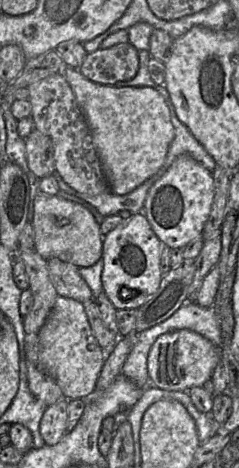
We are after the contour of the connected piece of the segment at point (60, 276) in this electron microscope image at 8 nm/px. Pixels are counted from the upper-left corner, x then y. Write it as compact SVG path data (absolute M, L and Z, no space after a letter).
M58 258L47 260L49 278L58 296L86 302L93 293L79 273L79 267Z

